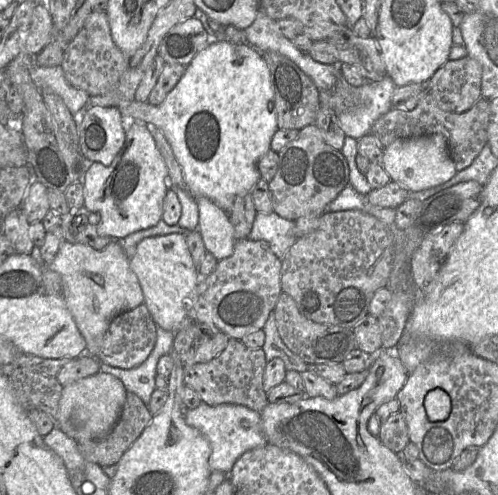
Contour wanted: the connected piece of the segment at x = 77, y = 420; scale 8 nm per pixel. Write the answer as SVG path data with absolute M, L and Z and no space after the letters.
M98 372L62 388L55 417L58 427L76 442L99 440L106 437L120 418L127 391L115 376Z

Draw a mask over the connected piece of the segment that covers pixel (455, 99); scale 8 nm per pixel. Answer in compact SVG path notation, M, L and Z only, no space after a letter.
M470 56L448 60L430 79L430 94L444 111L462 113L481 98L482 66Z

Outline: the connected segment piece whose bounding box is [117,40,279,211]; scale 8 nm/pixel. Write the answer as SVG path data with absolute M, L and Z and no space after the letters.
M229 40L211 42L199 52L161 105L132 100L117 108L127 120L126 126L128 121L137 121L160 129L182 168L188 192L193 197L210 199L224 211L231 210L239 196L251 193L261 178L258 162L271 149L273 135L279 129L270 72L262 53L248 44Z

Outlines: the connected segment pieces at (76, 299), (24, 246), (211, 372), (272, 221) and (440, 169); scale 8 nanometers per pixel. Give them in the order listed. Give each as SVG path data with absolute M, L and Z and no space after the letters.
M64 240L55 259L47 266L61 277L66 305L85 339L88 355L98 354L103 336L114 317L144 303L139 280L130 267L130 258L117 240L112 240L102 250Z
M21 208L13 210L1 220L2 234L10 241L15 253L31 254L34 244L29 227L30 223Z
M229 339L225 349L209 362L184 367L184 383L210 406L238 404L260 413L268 404L267 393L263 389L266 363L262 348L249 348L240 340Z
M274 211L267 214L257 212L248 239L267 241L271 250L282 261L298 239L295 221L287 220Z
M441 134L396 139L385 147L382 166L392 181L397 182L409 192L436 187L449 181L457 173L447 140Z

